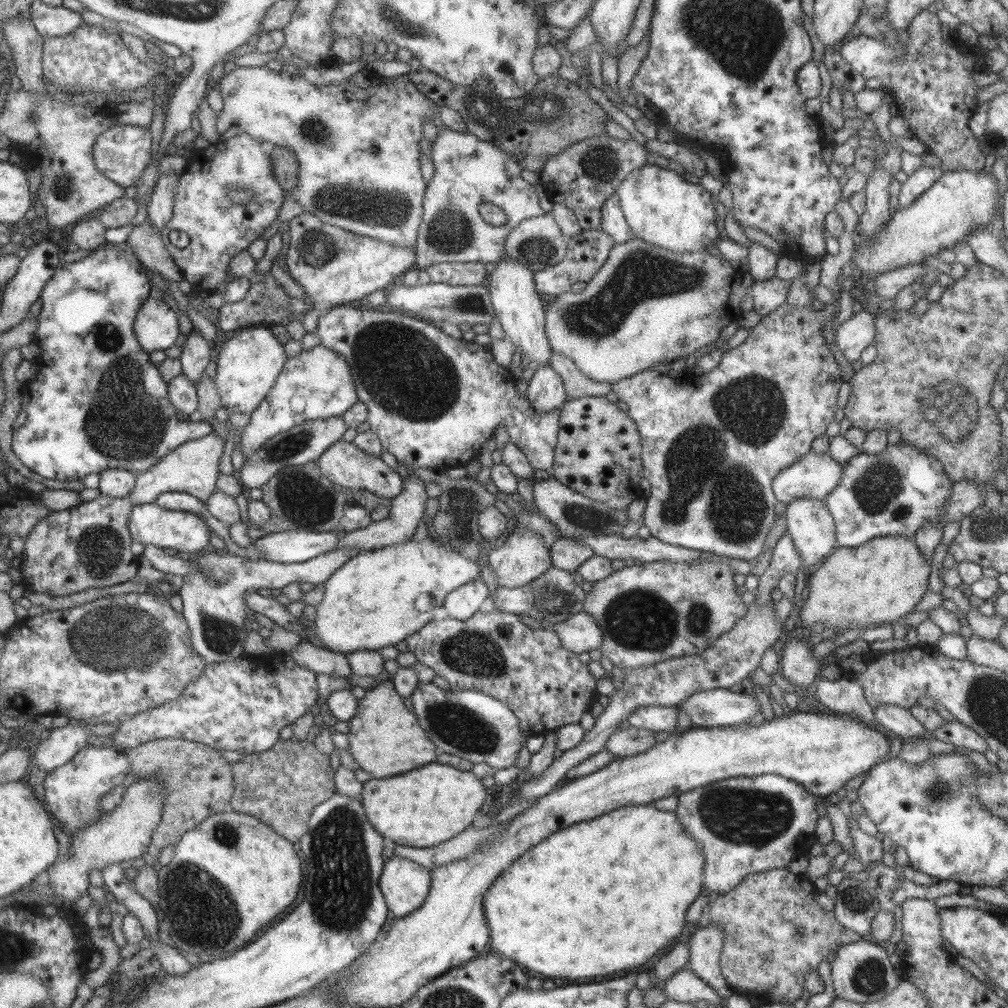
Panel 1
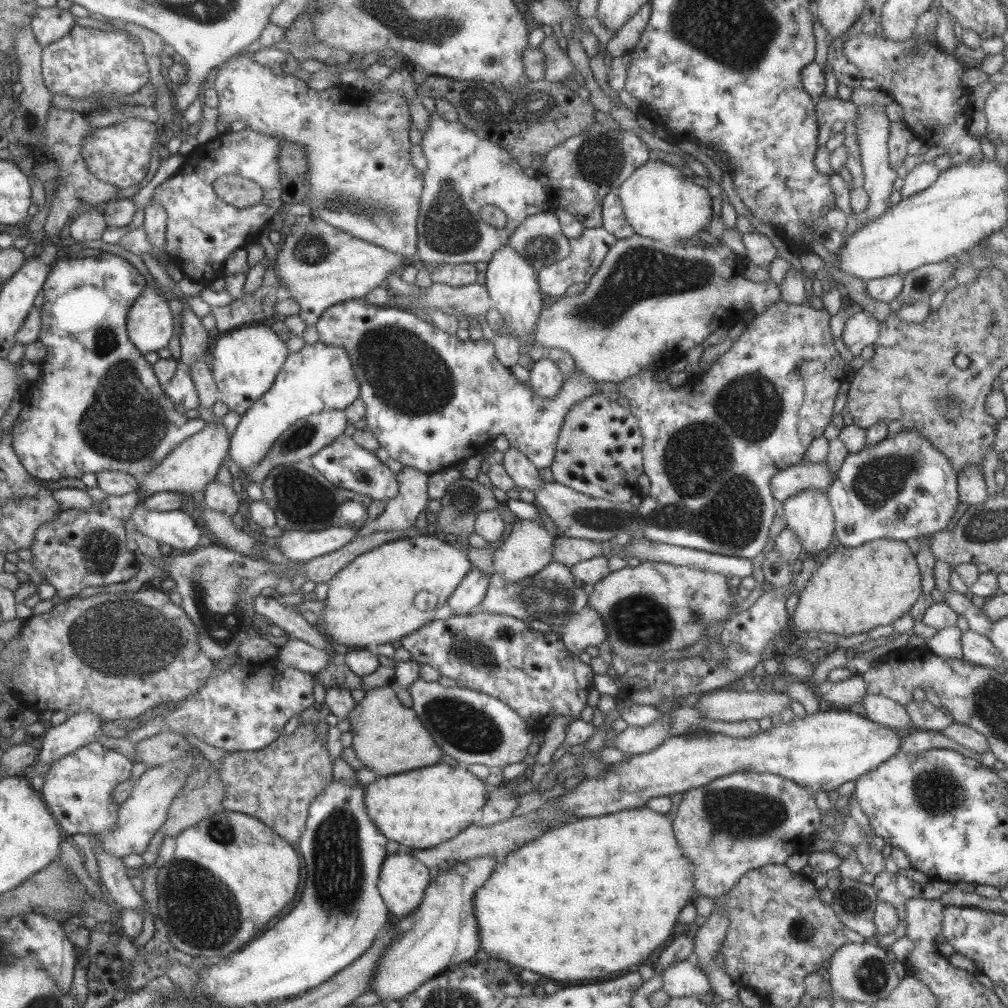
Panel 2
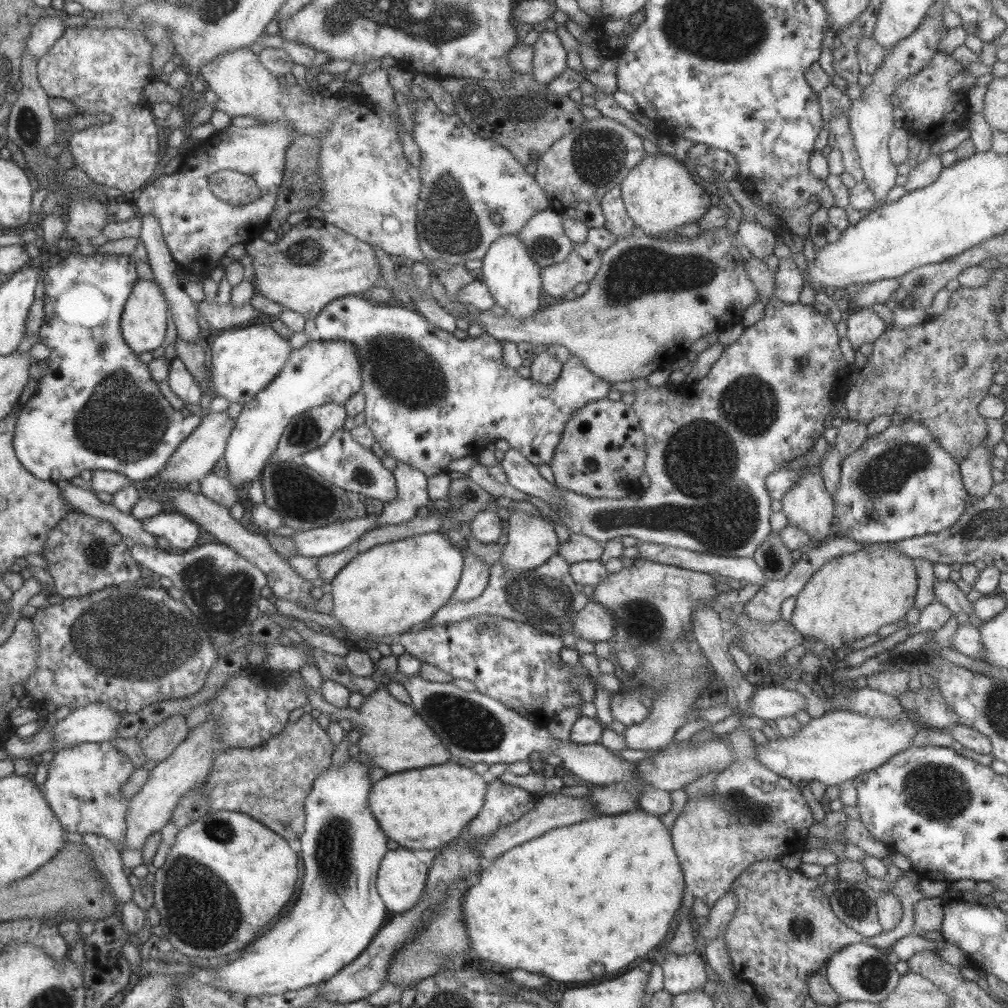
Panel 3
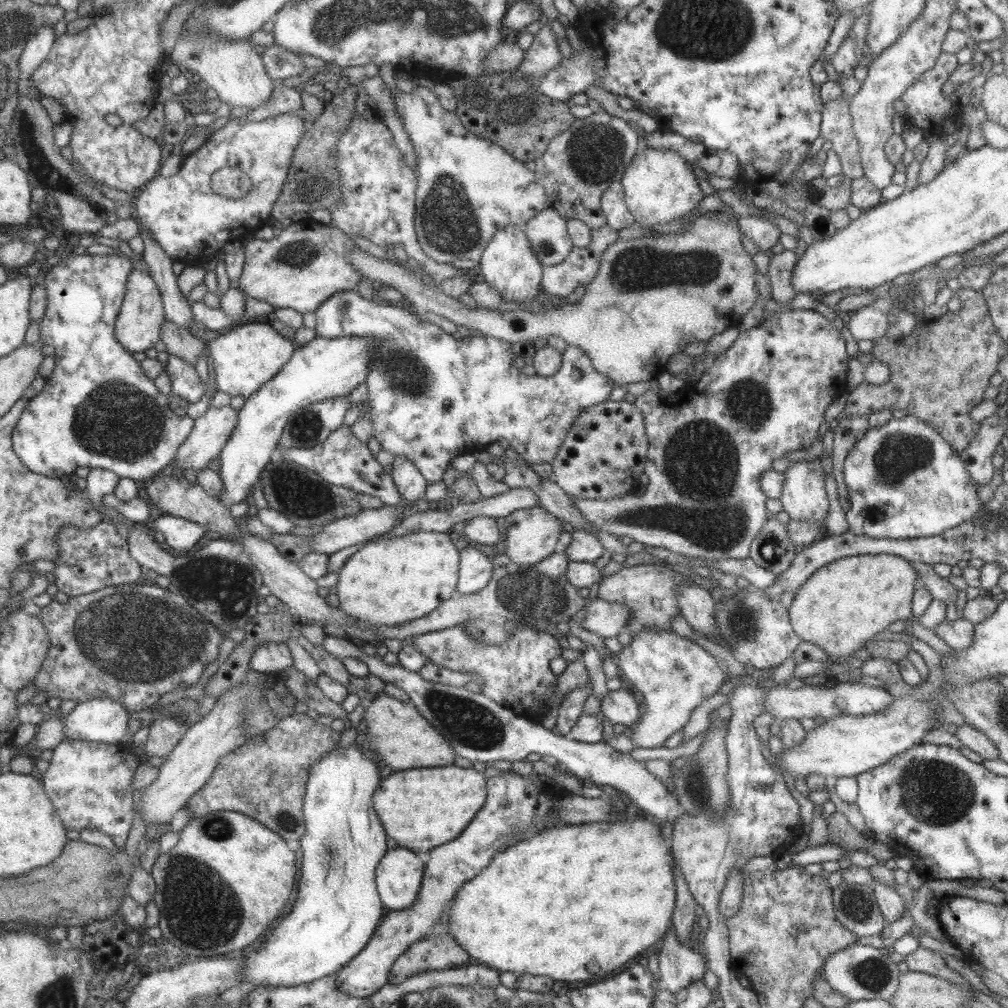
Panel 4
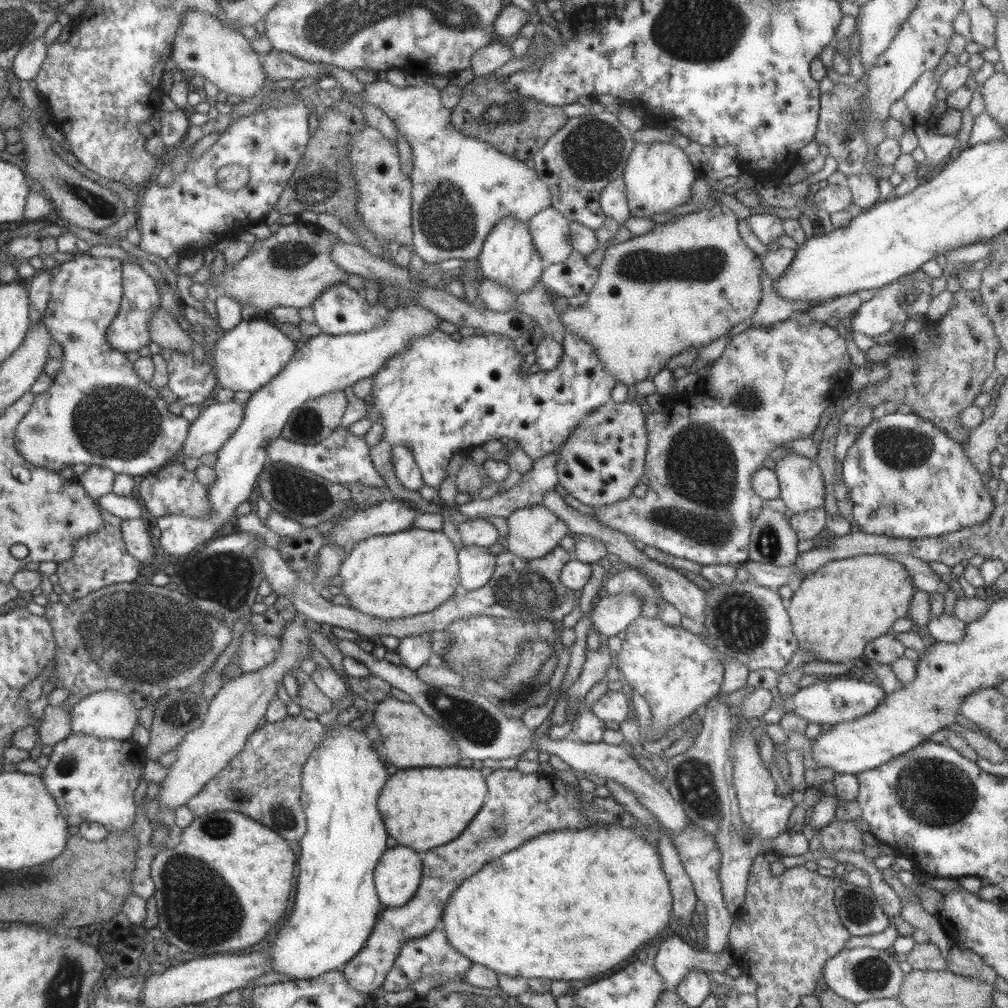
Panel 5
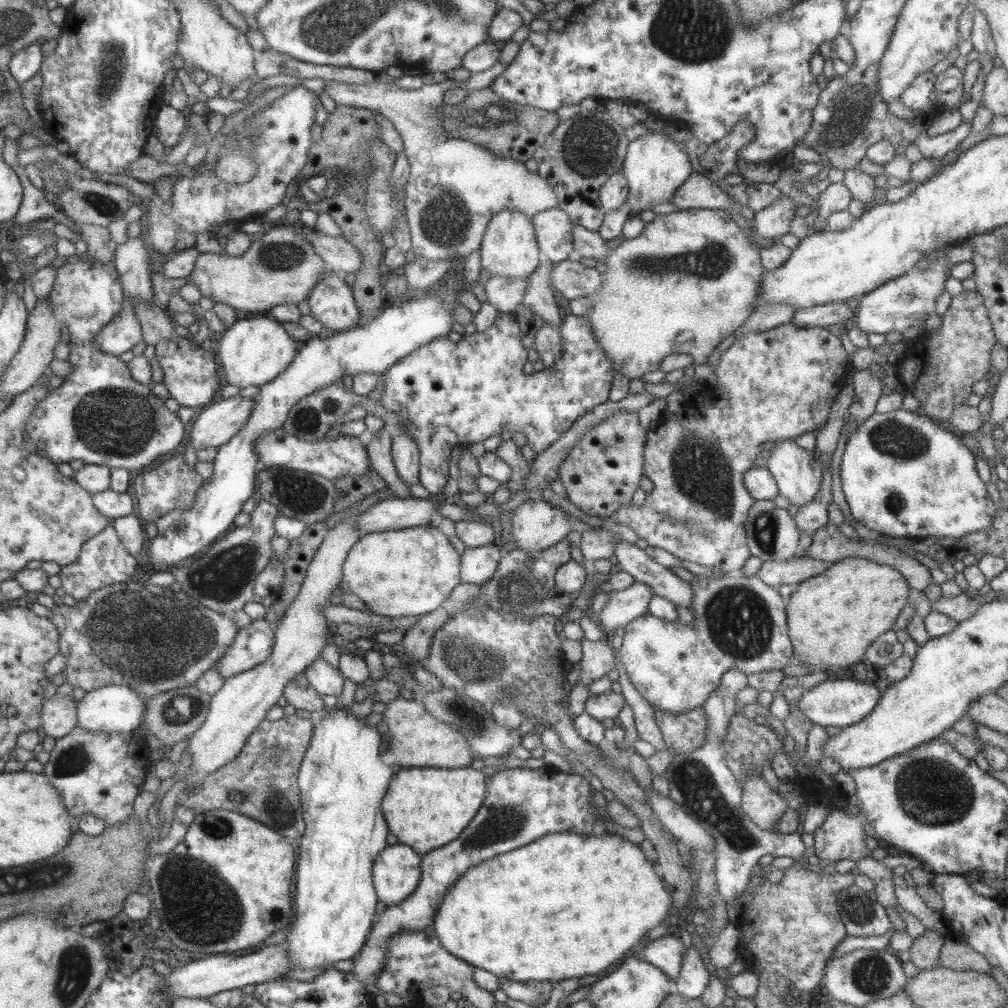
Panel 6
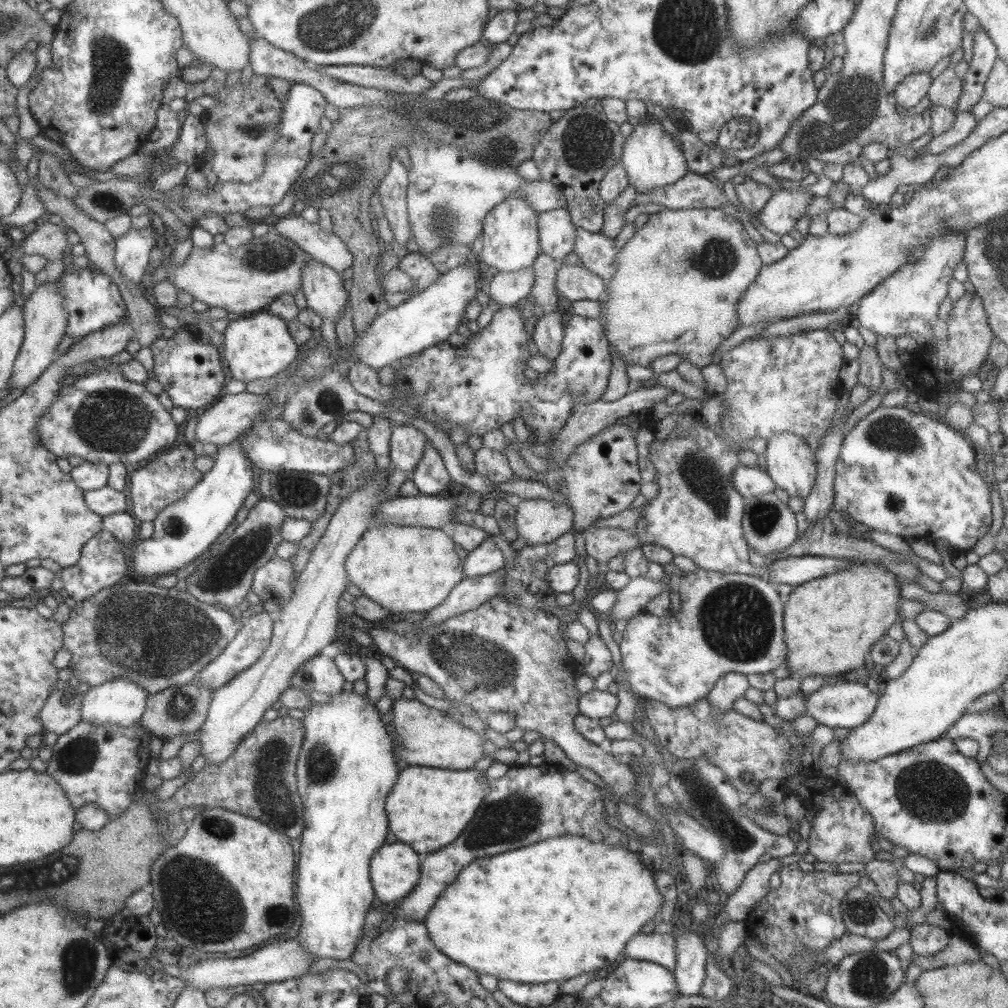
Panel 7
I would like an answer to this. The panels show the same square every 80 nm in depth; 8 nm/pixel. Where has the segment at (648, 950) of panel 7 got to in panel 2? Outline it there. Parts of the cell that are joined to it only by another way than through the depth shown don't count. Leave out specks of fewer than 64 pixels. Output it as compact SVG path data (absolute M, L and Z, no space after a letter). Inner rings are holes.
M695 953L659 971L662 973L662 989L670 997L701 997L710 990L708 976L697 964Z

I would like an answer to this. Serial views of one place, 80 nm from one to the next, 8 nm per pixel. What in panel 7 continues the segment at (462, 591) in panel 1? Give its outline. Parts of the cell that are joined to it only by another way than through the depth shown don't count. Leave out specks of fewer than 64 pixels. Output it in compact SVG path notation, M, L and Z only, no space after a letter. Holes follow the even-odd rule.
M487 536L474 550L471 550L462 562L464 577L475 578L485 576L489 572L497 572L503 567L504 558L495 546L493 538Z

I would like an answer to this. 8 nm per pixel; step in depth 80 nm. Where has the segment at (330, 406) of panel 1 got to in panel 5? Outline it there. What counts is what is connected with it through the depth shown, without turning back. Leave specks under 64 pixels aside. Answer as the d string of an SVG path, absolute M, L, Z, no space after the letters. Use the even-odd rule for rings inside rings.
M391 303L382 325L373 327L371 330L338 334L337 336L329 336L320 332L317 336L309 338L267 384L251 393L250 398L244 405L244 413L237 430L234 430L233 434L217 450L216 460L212 468L216 477L213 484L206 488L206 501L209 503L210 511L201 518L185 516L184 514L170 514L155 519L154 524L158 526L161 532L161 536L159 536L161 553L166 554L167 557L185 556L195 550L197 546L207 543L215 536L217 530L234 515L235 508L241 502L247 501L249 494L253 492L259 473L268 461L265 452L266 444L269 440L281 435L281 428L293 409L301 406L301 403L308 398L317 398L334 390L343 391L345 387L351 387L355 381L371 378L394 354L399 354L405 349L415 337L423 337L438 328L439 320L438 314L433 314L417 303L413 306L403 307L397 307Z

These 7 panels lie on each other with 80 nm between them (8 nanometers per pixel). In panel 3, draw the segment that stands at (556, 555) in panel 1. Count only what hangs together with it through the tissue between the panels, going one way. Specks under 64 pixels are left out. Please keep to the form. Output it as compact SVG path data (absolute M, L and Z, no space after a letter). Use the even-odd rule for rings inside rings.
M570 534L565 542L558 544L555 555L563 557L563 560L571 565L575 562L598 560L602 552L602 542L583 536L583 534Z

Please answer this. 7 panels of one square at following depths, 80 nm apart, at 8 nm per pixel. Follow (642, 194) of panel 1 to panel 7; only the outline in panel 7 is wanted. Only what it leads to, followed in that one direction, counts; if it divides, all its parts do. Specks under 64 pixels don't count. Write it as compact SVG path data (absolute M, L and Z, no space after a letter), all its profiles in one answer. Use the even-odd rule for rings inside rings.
M640 111L638 114L641 121L633 128L633 132L629 134L629 137L625 139L620 158L628 176L628 182L635 188L635 194L649 192L649 190L659 190L666 184L678 181L689 171L676 139L664 132L655 118L647 118L645 113Z

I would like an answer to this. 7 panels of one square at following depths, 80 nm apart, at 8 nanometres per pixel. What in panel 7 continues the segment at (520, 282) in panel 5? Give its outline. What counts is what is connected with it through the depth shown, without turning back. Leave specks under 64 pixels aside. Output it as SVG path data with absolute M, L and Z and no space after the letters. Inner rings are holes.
M507 196L493 210L485 215L482 222L482 251L476 260L483 268L491 266L498 272L511 272L531 266L542 250L537 230L538 214L529 210L529 204L517 196Z

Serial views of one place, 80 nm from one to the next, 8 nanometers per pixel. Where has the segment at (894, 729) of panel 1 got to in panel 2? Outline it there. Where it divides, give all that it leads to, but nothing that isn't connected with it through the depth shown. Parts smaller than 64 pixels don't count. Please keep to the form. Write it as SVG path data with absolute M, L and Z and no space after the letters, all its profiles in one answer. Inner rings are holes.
M865 693L861 699L860 713L873 722L905 730L907 733L915 730L910 722L904 706L880 694Z

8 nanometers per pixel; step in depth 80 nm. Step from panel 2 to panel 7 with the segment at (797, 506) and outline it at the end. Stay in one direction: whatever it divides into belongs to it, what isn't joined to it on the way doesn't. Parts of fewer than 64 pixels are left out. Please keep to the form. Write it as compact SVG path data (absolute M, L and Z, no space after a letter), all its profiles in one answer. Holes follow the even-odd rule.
M778 432L766 439L763 452L766 473L774 484L789 496L805 498L815 480L816 462L813 450L802 437Z

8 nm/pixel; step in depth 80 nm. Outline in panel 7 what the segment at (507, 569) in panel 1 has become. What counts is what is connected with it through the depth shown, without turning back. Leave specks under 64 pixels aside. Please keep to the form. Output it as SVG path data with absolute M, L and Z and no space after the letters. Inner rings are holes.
M529 498L515 500L514 502L516 507L514 521L517 536L525 539L525 543L529 546L549 544L561 537L561 534L565 534L569 529L572 529L572 510L565 503L545 498Z

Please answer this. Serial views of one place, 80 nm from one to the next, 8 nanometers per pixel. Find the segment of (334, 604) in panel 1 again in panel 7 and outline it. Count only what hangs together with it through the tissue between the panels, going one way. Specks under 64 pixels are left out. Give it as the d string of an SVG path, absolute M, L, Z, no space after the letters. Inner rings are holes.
M385 523L382 525L369 526L365 533L359 538L357 545L353 547L347 558L345 558L345 574L349 578L349 583L353 586L357 586L361 590L362 595L371 601L378 604L383 610L391 612L391 614L399 613L418 613L431 611L435 606L445 601L449 591L451 591L463 578L462 562L459 560L459 556L455 553L455 546L449 536L448 529L431 529L418 526L407 526L407 525L394 525L391 523Z

